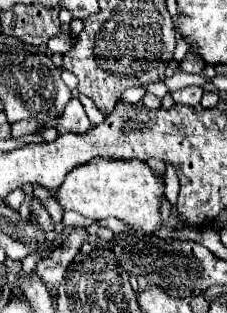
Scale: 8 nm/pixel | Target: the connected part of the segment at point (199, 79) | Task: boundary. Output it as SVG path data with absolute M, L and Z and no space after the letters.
M178 68L172 77L166 79L166 85L169 91L173 91L191 85L202 86L207 81L201 74L188 74Z

